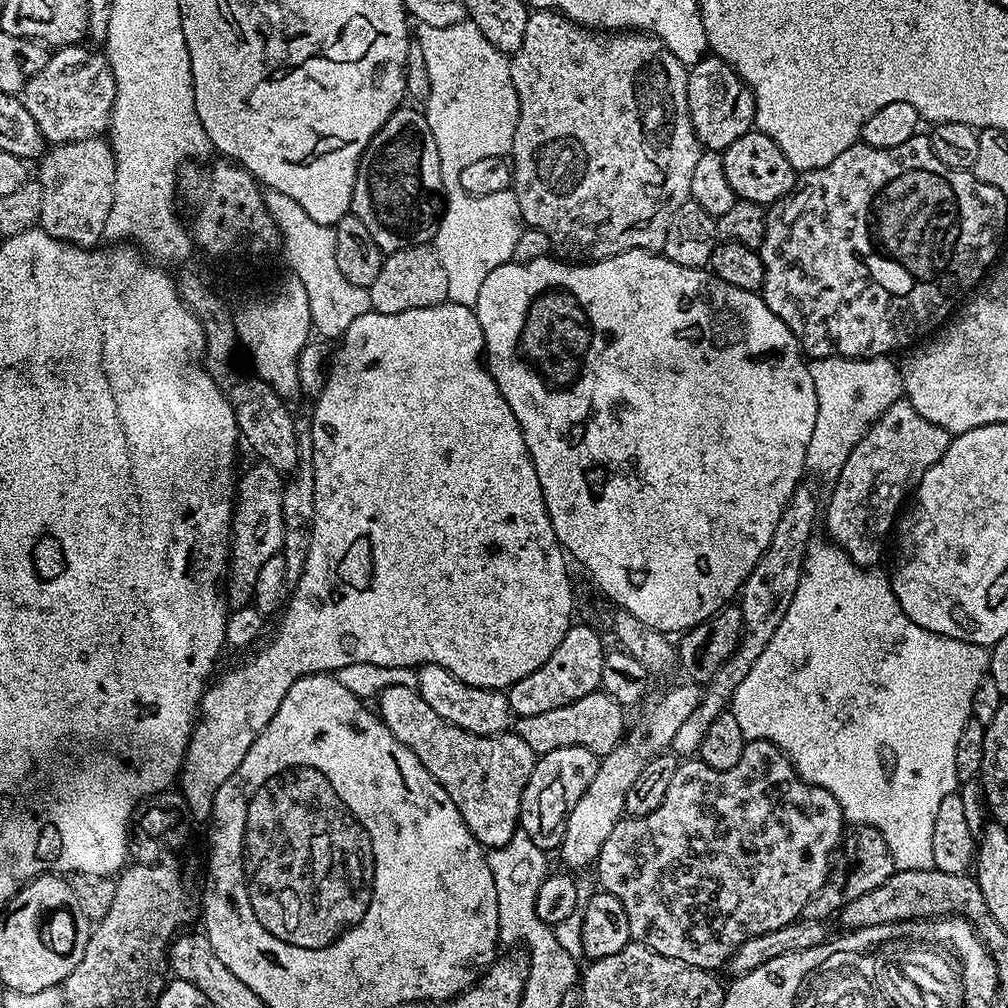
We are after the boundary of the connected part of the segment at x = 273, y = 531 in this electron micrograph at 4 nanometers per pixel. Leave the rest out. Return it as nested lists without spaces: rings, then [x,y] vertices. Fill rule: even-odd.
[[[257,459],[248,469],[243,469],[234,489],[232,510],[232,535],[226,577],[226,595],[232,608],[243,608],[255,597],[258,573],[270,558],[278,555],[284,541],[282,522],[282,494],[285,477],[270,462]]]

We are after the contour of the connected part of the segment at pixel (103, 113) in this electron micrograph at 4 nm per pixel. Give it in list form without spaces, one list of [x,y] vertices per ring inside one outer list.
[[[80,44],[55,49],[46,66],[31,76],[22,89],[22,99],[26,110],[30,110],[30,118],[34,118],[45,141],[52,146],[90,136],[103,137],[110,128],[115,97],[116,83],[107,55],[87,52]]]

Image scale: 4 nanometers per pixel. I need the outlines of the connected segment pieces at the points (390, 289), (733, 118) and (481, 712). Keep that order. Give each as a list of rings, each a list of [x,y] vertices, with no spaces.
[[[415,244],[385,255],[378,278],[367,288],[372,312],[381,316],[401,316],[406,310],[438,308],[448,300],[445,267],[436,249],[426,244]]]
[[[711,54],[688,68],[688,109],[701,145],[718,153],[742,134],[753,131],[756,123],[756,100],[748,85],[727,62]]]
[[[425,664],[417,671],[415,689],[429,704],[430,710],[442,714],[442,718],[446,718],[454,726],[458,726],[470,734],[497,736],[500,732],[509,731],[514,720],[507,691],[479,688],[473,684],[467,684],[454,674],[450,674],[448,668],[437,664]]]

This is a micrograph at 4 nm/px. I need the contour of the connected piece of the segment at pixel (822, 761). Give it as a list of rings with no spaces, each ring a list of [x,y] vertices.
[[[813,542],[808,545],[808,553],[804,559],[804,572],[800,575],[794,602],[790,602],[790,610],[786,610],[786,618],[782,618],[782,626],[778,626],[774,638],[770,638],[770,646],[766,646],[766,650],[762,650],[762,655],[758,657],[758,662],[754,662],[754,670],[750,670],[746,678],[742,678],[742,686],[738,686],[730,710],[734,718],[738,718],[738,727],[741,728],[745,741],[768,740],[774,746],[778,746],[789,762],[796,767],[796,773],[806,783],[815,784],[818,788],[838,786],[840,762],[844,762],[844,758],[850,758],[850,762],[854,758],[866,758],[866,768],[874,768],[876,758],[890,758],[888,752],[896,750],[898,770],[894,774],[894,780],[890,782],[894,784],[894,788],[890,796],[886,794],[886,820],[880,822],[877,830],[882,834],[882,838],[886,838],[886,846],[890,846],[890,854],[899,871],[926,870],[932,867],[934,862],[934,818],[938,815],[938,805],[942,803],[942,798],[953,795],[958,788],[954,750],[958,750],[958,738],[962,738],[962,730],[972,715],[971,699],[974,698],[974,692],[988,676],[989,655],[989,649],[985,645],[955,640],[918,626],[902,610],[887,575],[879,576],[876,570],[861,568],[848,557],[844,549],[836,547],[831,542],[825,544]]]

